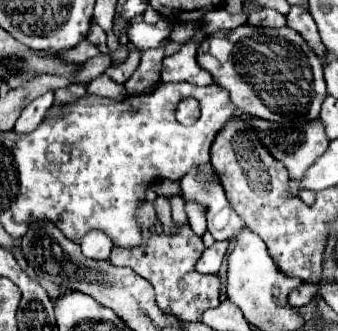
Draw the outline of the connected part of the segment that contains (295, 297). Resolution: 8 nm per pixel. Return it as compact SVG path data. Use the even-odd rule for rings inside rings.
M304 283L300 289L294 289L290 295L288 295L288 305L290 307L302 307L306 303L312 301L316 293L316 285L314 283Z

